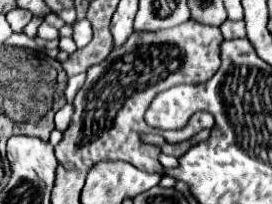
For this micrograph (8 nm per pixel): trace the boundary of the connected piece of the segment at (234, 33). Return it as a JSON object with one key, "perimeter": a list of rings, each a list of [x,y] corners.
{"perimeter":[[[226,20],[222,26],[220,26],[222,34],[226,40],[232,40],[232,38],[246,38],[246,28],[242,22],[232,22],[232,20]]]}

